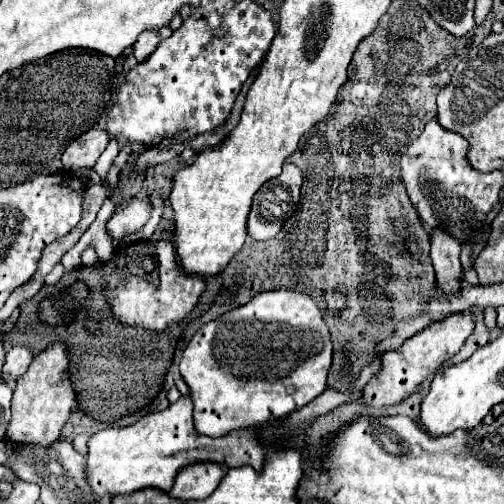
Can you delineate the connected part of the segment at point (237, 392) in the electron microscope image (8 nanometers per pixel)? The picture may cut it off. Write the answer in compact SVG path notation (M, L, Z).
M261 292L247 304L205 324L187 344L179 370L195 404L195 428L199 434L217 438L233 430L261 426L279 420L317 398L325 390L331 366L331 338L319 306L303 292Z

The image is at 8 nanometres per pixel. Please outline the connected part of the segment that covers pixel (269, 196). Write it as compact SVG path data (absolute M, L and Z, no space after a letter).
M285 162L281 176L265 182L263 188L255 194L247 226L255 240L267 240L281 230L287 216L295 212L301 182L303 174L299 166Z

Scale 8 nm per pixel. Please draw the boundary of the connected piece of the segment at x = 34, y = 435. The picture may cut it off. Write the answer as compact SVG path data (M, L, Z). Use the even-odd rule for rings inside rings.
M55 342L43 352L35 354L29 370L21 378L17 378L11 406L13 418L5 438L17 444L31 442L51 446L59 438L63 424L69 420L69 414L75 406L77 394L69 378L69 348L65 342Z

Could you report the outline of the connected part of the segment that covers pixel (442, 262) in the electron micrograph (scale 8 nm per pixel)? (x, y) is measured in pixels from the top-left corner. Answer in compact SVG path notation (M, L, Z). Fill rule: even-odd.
M445 232L431 234L431 262L437 274L437 286L443 294L455 294L461 290L461 264L459 264L459 242L451 240Z

